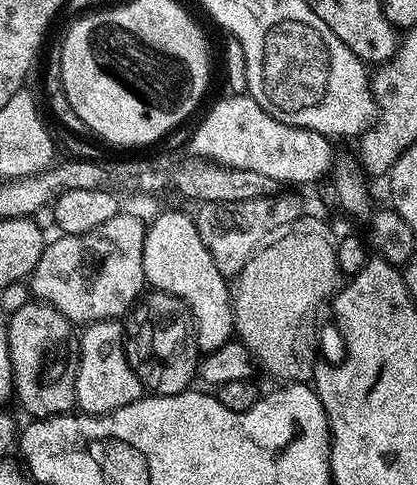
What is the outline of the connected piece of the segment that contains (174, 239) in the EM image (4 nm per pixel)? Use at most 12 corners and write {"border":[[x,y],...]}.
{"border":[[190,214],[143,242],[148,288],[187,307],[200,352],[232,342],[229,281]]}

